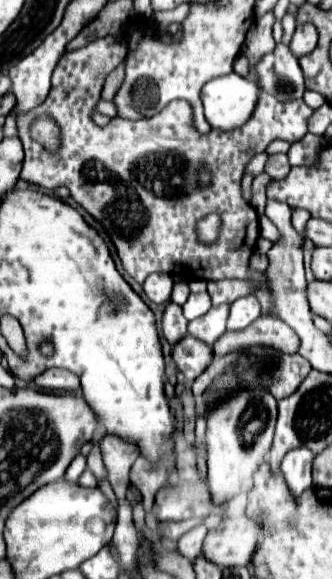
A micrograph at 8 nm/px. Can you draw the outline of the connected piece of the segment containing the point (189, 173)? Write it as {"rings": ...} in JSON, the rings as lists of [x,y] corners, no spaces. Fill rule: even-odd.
{"rings":[[[106,35],[60,59],[46,101],[24,119],[18,119],[18,135],[26,153],[20,173],[22,181],[52,193],[58,187],[68,187],[72,199],[102,223],[126,273],[138,283],[144,283],[154,271],[166,271],[182,279],[250,281],[262,315],[274,315],[266,275],[250,269],[250,251],[256,249],[260,225],[254,207],[242,197],[242,175],[250,159],[266,151],[274,139],[302,139],[312,109],[304,99],[282,103],[258,85],[260,93],[252,117],[232,131],[212,129],[208,135],[196,133],[190,125],[190,105],[184,101],[172,101],[150,119],[128,121],[116,117],[106,127],[98,127],[90,117],[94,97],[82,95],[82,91],[102,89],[106,75],[126,55],[128,43],[122,37]],[[42,115],[48,115],[60,127],[60,147],[56,151],[48,151],[32,139],[30,129]],[[202,169],[210,171],[210,185],[200,183],[198,173]],[[208,213],[218,213],[224,223],[216,247],[208,247],[197,238],[196,221]]]}

